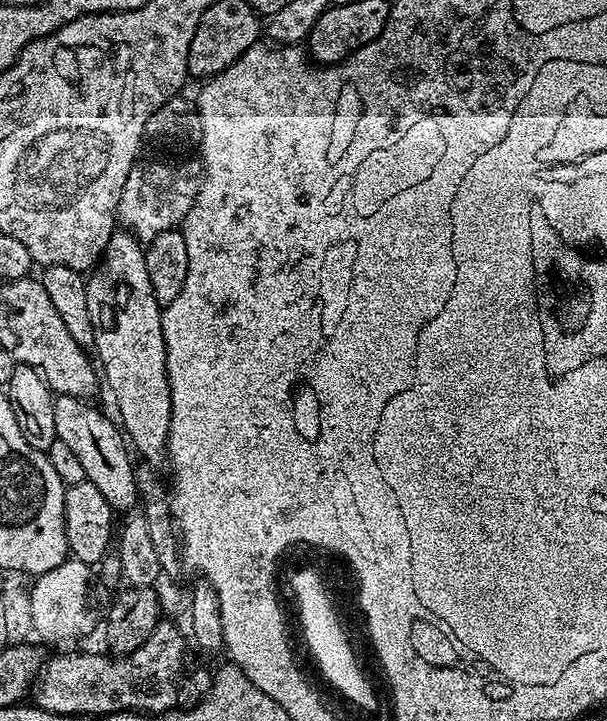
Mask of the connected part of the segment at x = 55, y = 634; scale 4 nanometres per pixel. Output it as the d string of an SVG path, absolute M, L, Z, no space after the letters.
M67 559L62 566L35 577L29 594L32 606L32 621L41 641L62 642L70 638L82 638L98 626L98 616L90 610L91 567L81 560Z

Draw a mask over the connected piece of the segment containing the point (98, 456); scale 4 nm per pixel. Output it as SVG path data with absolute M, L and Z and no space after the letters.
M56 396L54 402L56 439L66 442L66 446L74 450L84 471L84 478L98 486L98 490L102 490L106 502L110 502L113 513L128 514L138 504L136 468L134 463L132 464L133 453L126 443L126 437L118 427L117 421L113 417L112 420L108 416L103 416L88 400L79 400L73 396Z

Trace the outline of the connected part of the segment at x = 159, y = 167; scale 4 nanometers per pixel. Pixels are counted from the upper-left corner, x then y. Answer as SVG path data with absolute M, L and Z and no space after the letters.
M156 160L149 164L137 162L130 170L130 178L126 178L126 186L122 186L122 198L116 211L119 223L141 242L158 238L158 234L183 225L199 189L197 169L195 172L192 168L175 168L172 164L159 164Z

